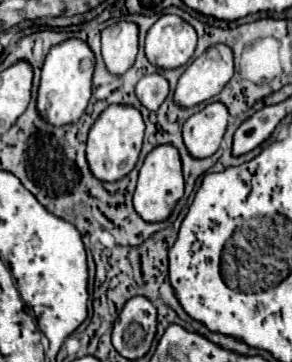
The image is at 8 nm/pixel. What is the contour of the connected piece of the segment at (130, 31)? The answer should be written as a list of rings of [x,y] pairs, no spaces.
[[[118,21],[102,31],[102,57],[110,73],[128,71],[138,53],[138,25],[134,21]]]

